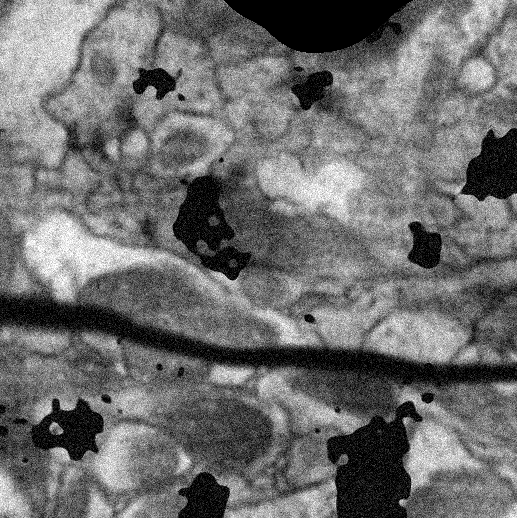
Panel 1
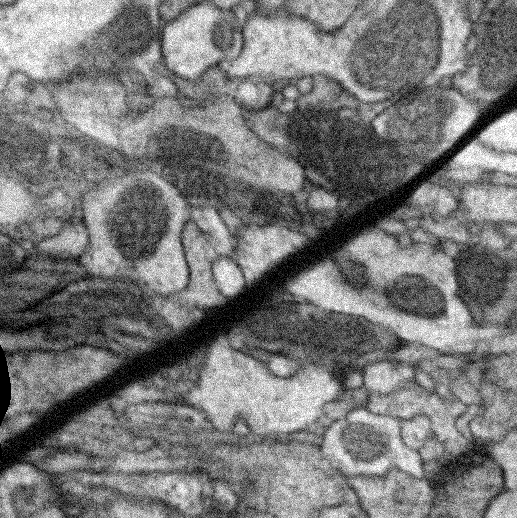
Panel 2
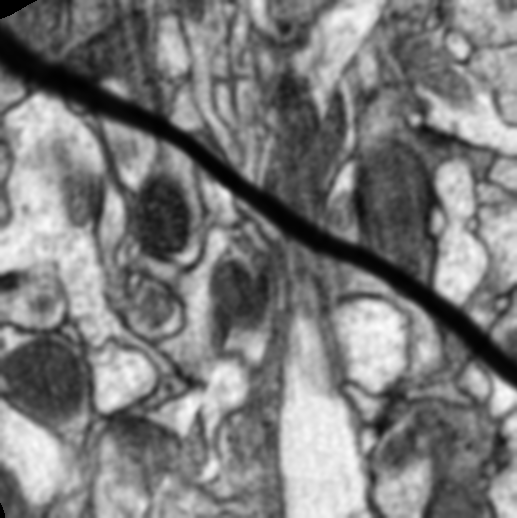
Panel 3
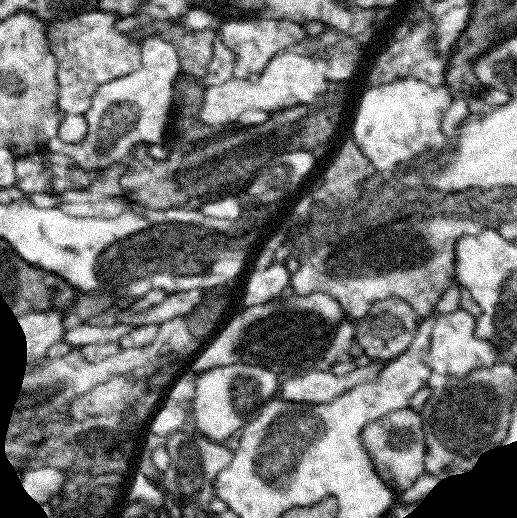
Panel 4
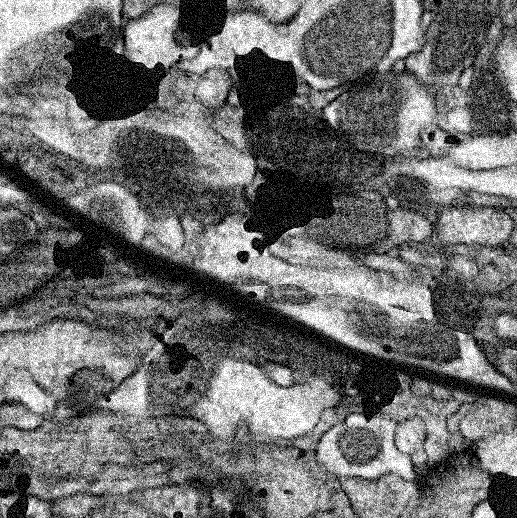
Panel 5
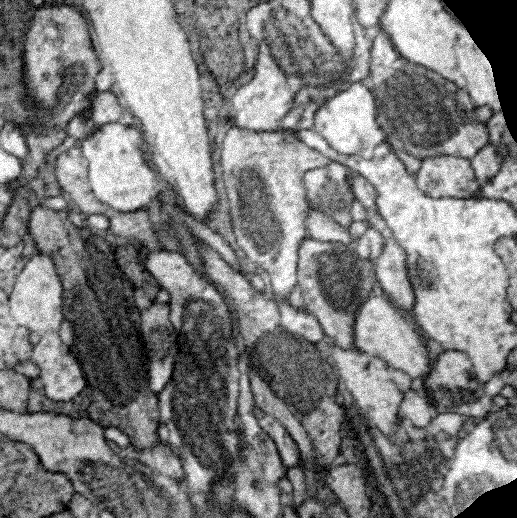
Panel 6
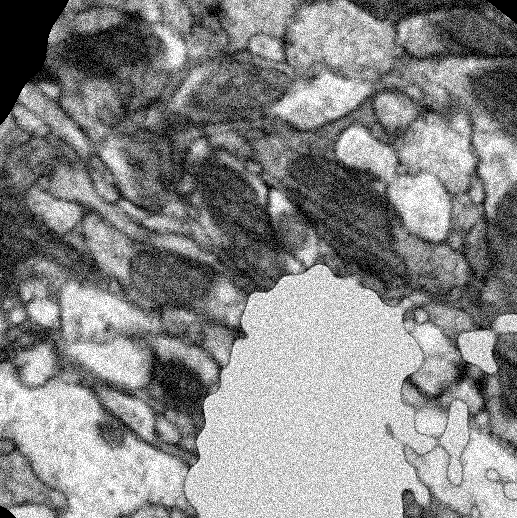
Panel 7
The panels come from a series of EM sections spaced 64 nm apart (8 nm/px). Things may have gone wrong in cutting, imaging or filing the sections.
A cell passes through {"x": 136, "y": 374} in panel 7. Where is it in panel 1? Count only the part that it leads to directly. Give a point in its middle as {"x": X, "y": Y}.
{"x": 133, "y": 456}

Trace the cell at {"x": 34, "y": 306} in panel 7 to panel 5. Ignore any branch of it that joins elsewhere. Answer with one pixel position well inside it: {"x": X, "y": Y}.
{"x": 459, "y": 120}

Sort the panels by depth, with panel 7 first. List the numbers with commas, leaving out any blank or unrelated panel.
7, 6, 3, 4, 1, 5, 2

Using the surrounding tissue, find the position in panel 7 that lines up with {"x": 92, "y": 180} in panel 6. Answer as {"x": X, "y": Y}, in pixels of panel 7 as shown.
{"x": 439, "y": 331}

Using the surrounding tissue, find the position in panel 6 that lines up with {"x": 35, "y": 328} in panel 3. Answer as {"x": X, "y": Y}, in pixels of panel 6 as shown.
{"x": 442, "y": 159}

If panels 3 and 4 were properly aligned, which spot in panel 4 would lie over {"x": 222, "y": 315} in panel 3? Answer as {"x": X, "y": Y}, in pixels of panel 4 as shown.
{"x": 379, "y": 260}

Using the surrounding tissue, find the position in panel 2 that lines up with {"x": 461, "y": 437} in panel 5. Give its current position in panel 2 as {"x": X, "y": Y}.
{"x": 471, "y": 436}

